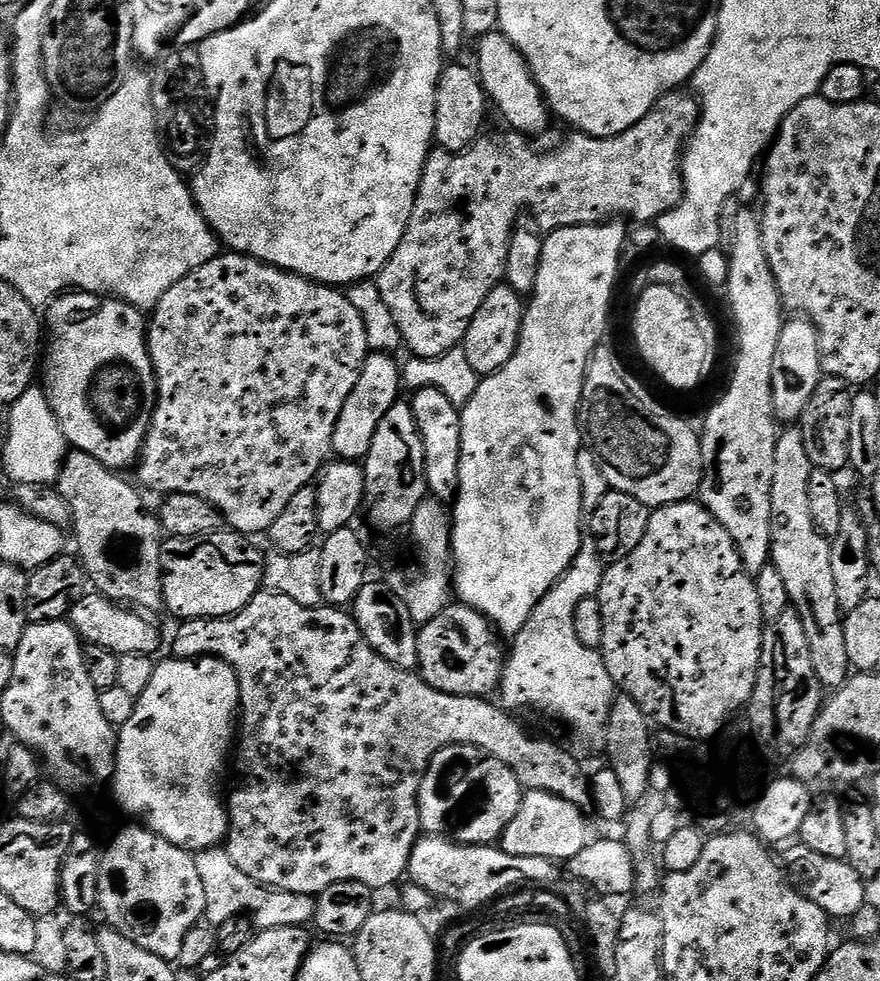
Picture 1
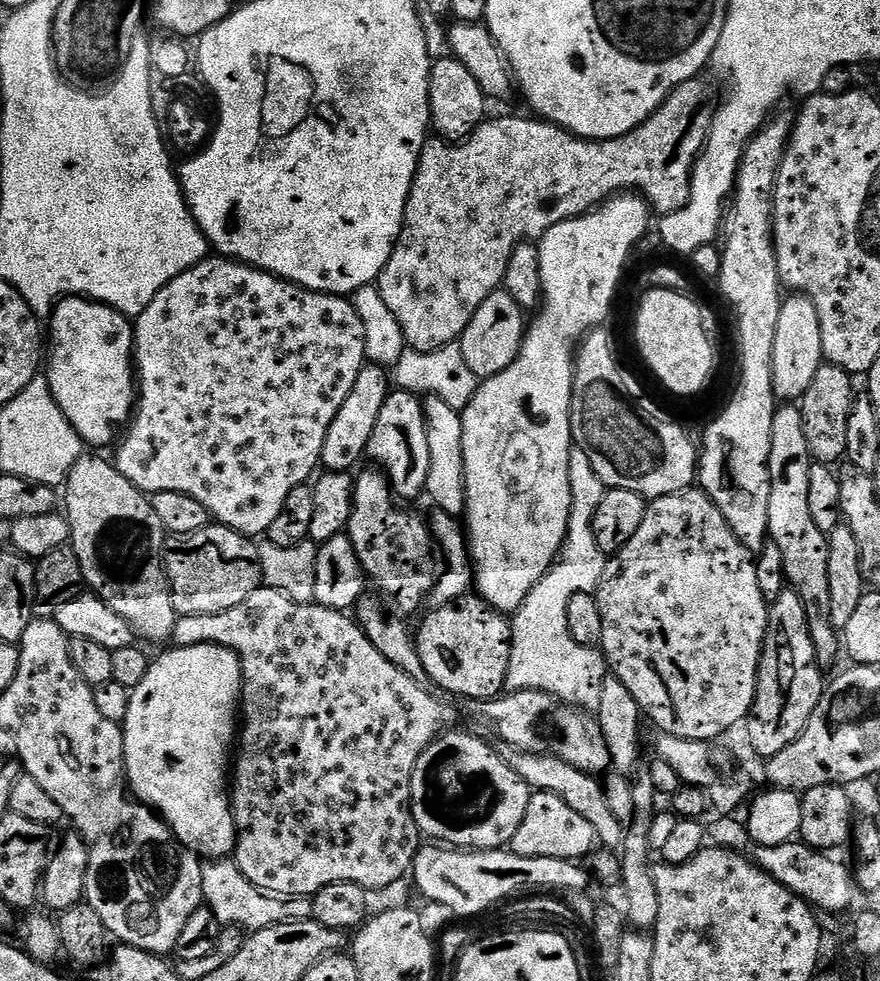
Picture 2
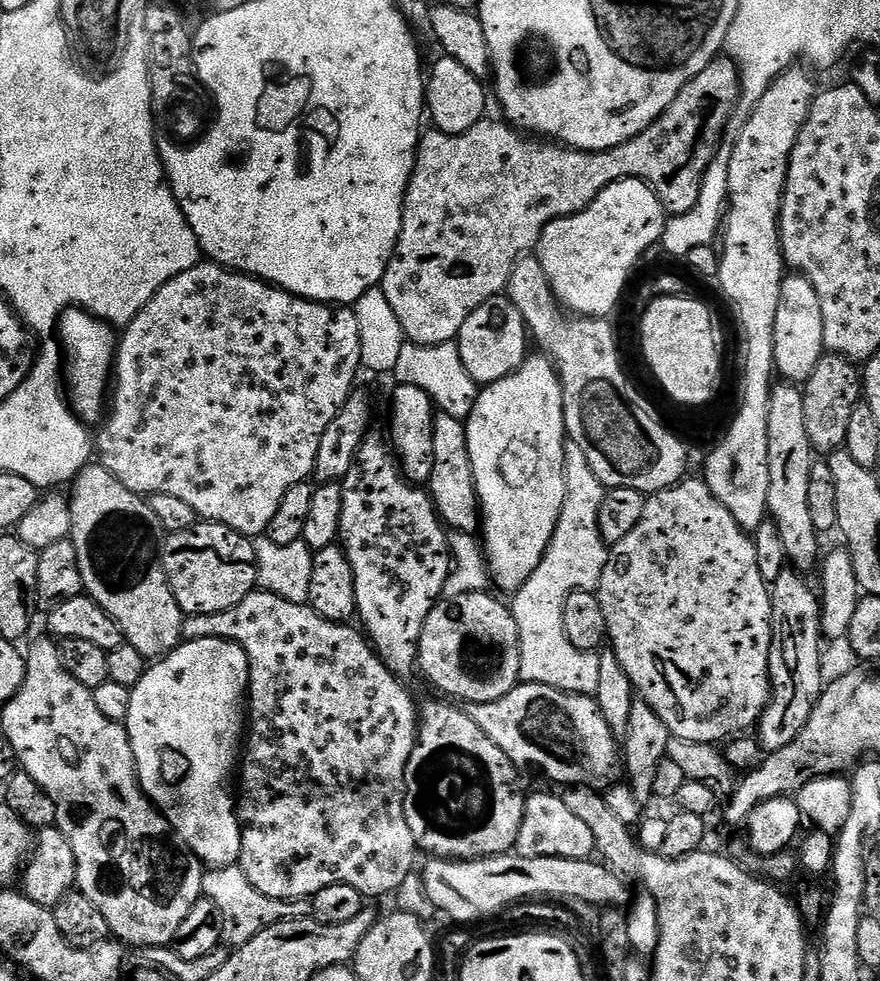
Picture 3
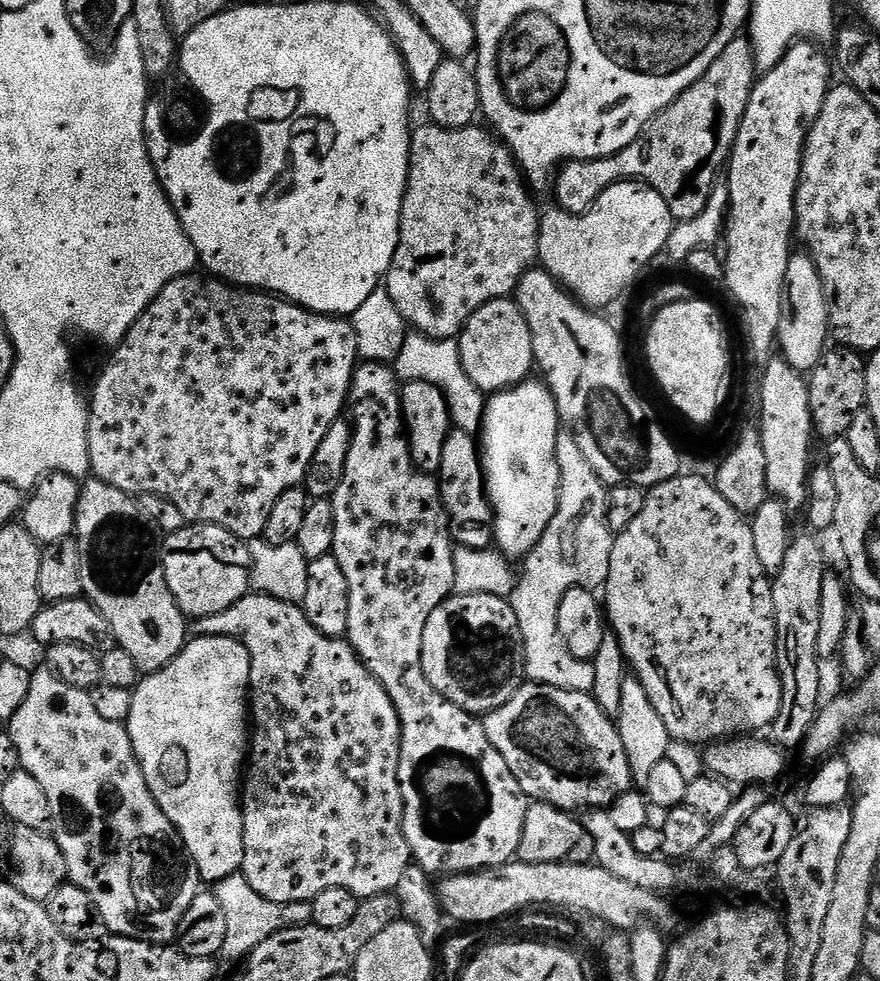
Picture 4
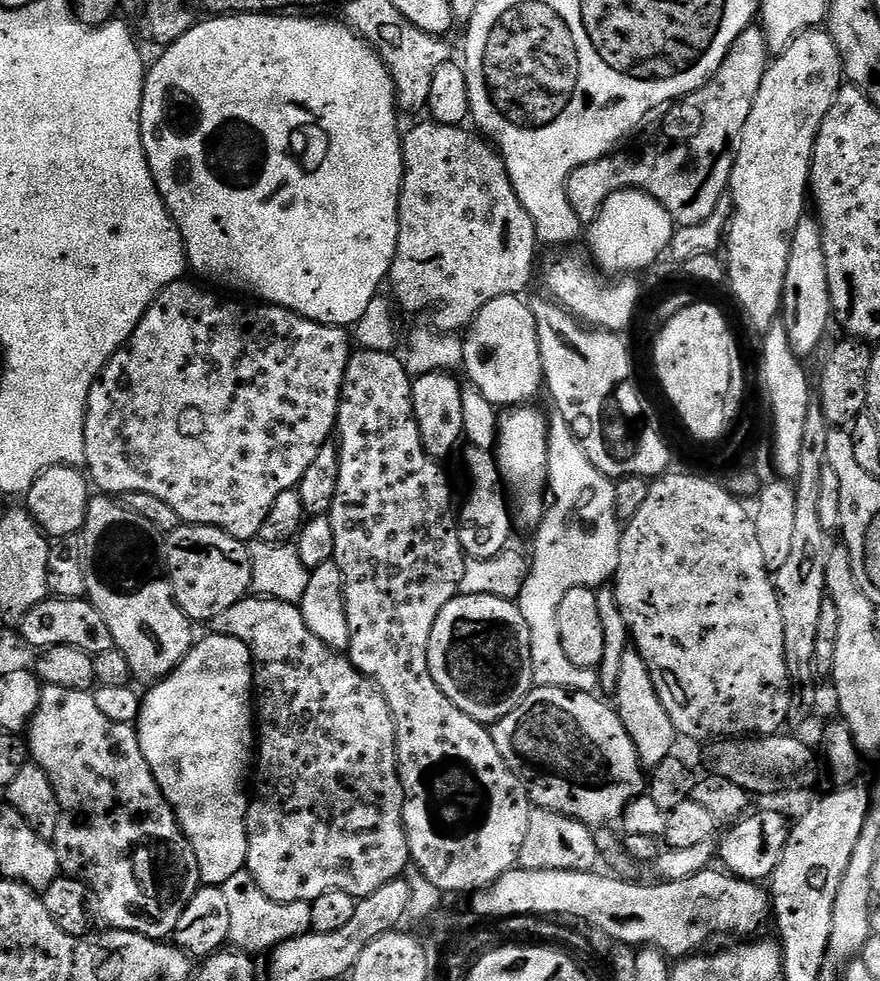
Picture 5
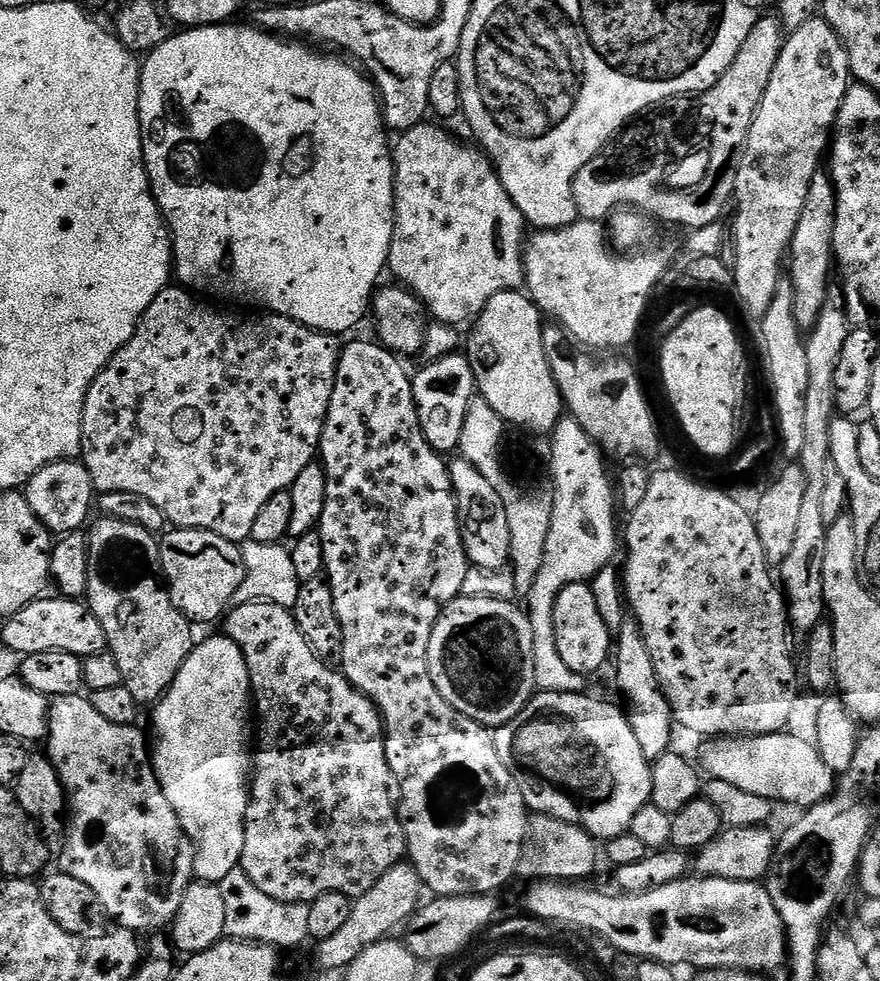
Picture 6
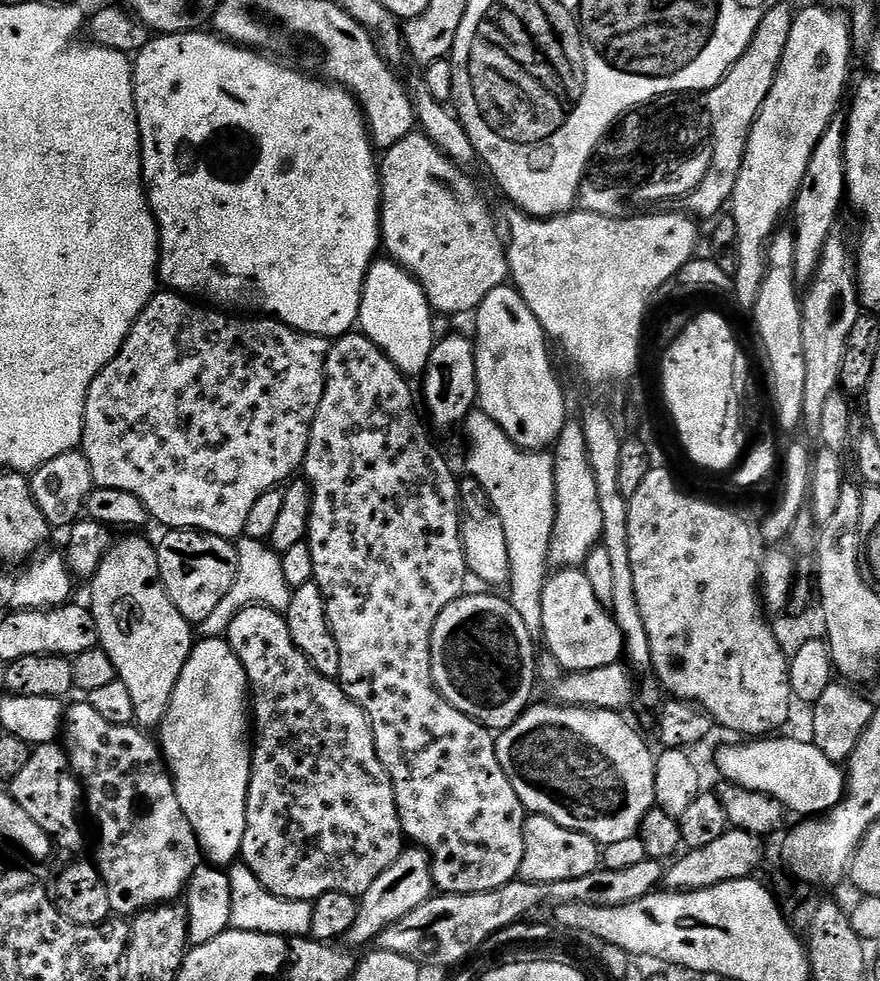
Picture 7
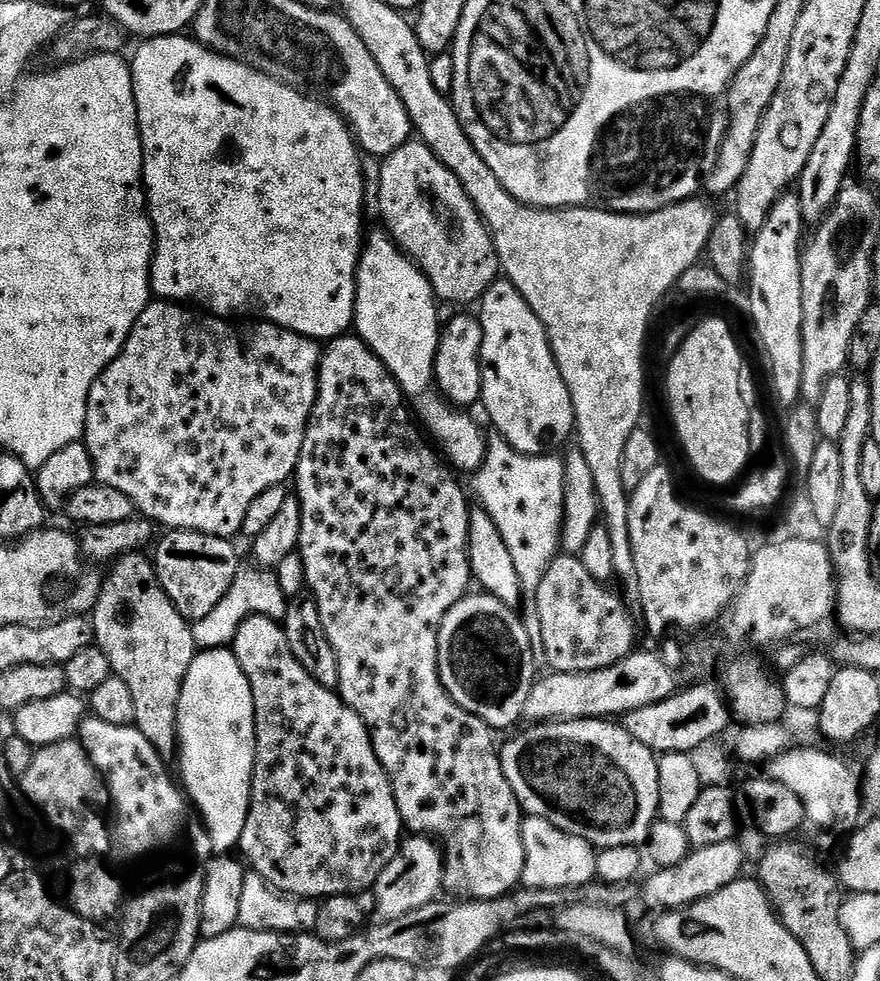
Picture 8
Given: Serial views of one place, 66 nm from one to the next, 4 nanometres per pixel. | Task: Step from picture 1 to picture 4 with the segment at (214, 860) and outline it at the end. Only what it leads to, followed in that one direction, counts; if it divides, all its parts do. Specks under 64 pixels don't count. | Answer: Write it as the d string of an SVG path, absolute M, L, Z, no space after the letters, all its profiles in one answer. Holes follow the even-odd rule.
M237 874L221 880L215 885L214 891L218 902L222 902L222 910L226 913L226 942L223 955L229 956L237 962L243 961L270 934L278 934L278 930L294 924L307 924L312 919L312 905L308 902L294 902L293 904L279 904L270 902L250 886L250 882L242 874Z

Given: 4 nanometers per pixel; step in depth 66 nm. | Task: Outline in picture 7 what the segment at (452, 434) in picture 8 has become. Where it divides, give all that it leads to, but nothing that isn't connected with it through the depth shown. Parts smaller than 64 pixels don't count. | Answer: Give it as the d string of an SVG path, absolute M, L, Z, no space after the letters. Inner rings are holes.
M391 258L372 261L364 283L360 303L359 331L374 342L394 362L394 366L409 378L419 377L428 365L432 348L438 339L434 326L434 309L422 286Z

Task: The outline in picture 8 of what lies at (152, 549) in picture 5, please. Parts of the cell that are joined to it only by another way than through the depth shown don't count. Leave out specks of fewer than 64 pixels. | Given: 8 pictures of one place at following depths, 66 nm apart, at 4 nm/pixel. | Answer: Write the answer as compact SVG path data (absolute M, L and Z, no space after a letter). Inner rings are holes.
M129 552L111 565L104 581L104 589L90 619L96 631L95 647L110 658L110 666L115 676L122 678L130 691L134 693L134 727L146 738L150 738L150 746L158 750L165 758L175 757L178 752L176 738L176 715L178 714L178 698L182 694L182 682L190 670L190 662L196 657L198 647L192 633L193 625L182 618L182 614L170 602L166 590L162 590L160 579L156 576L156 566L147 555Z

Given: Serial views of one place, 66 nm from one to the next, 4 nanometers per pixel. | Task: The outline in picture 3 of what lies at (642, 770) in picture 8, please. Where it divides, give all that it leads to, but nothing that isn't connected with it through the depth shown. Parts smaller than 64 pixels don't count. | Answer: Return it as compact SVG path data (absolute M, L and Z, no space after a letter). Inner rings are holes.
M521 682L514 690L510 690L510 694L498 698L498 702L464 704L463 709L468 717L478 722L486 738L490 738L490 742L494 742L494 746L498 746L498 750L502 750L502 754L506 754L506 758L510 758L517 769L533 768L556 784L595 790L603 789L613 779L611 776L616 768L618 772L618 740L613 736L610 726L606 726L606 718L602 718L602 710L598 710L593 697L563 692L554 686Z

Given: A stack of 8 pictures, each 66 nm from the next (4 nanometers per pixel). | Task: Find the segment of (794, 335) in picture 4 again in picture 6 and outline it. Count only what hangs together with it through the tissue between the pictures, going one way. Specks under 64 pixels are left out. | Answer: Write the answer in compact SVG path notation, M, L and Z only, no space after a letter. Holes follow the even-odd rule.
M827 171L814 174L810 182L810 190L806 194L806 206L802 206L802 218L798 218L798 226L794 230L794 238L790 249L790 268L792 264L792 301L794 302L794 318L802 330L811 330L816 325L818 314L822 310L824 300L828 297L830 281L828 275L834 272L832 255L832 239L834 238L834 218L836 217L836 191L832 178Z

